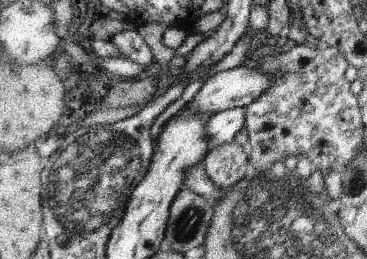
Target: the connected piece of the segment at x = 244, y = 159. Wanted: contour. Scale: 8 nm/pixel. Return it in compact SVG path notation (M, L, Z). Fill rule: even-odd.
M233 141L209 151L204 164L208 178L221 190L246 177L249 161L243 146Z

